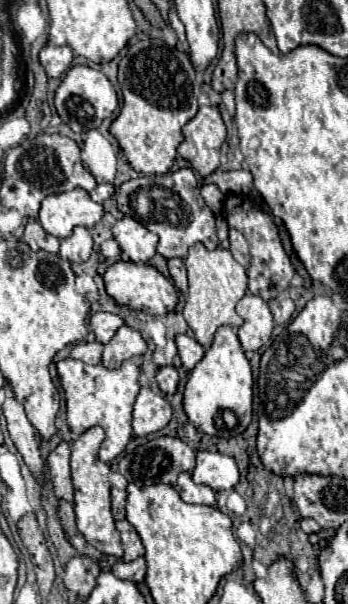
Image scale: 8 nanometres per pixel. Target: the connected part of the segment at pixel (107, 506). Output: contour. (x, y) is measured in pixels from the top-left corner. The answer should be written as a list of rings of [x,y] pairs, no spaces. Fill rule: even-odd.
[[[95,426],[83,432],[73,444],[71,444],[71,478],[75,486],[75,514],[77,514],[77,528],[87,538],[89,544],[93,544],[103,554],[121,558],[123,556],[123,544],[119,540],[119,532],[115,528],[115,520],[111,514],[111,486],[109,486],[109,466],[99,460],[99,444],[105,440],[103,428]]]

